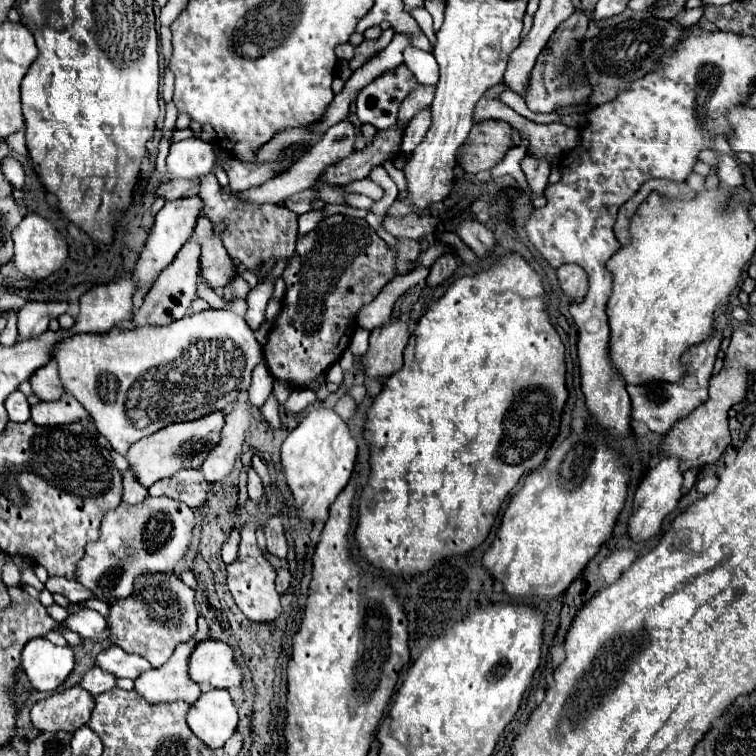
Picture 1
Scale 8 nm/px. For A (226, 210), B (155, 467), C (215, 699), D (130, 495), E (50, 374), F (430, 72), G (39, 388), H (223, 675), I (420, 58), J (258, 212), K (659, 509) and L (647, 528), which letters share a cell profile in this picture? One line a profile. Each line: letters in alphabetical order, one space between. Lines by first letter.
A J
B
C
D
E G
F I
H
K L

